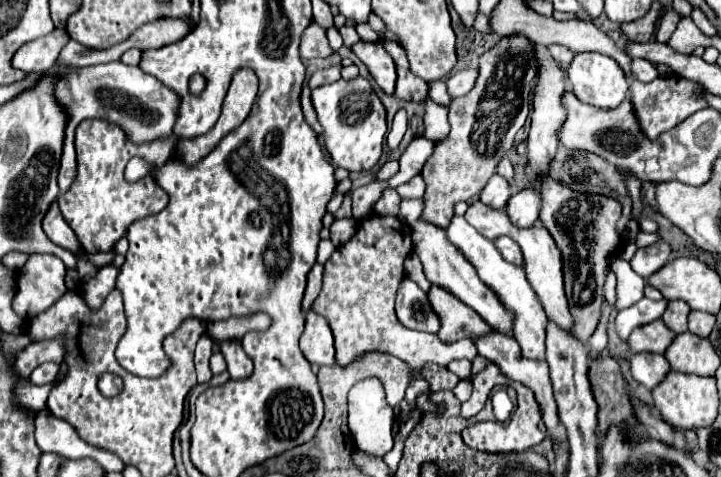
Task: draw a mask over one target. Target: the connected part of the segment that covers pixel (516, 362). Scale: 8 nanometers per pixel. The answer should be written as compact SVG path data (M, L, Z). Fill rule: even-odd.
M489 332L489 334L483 334L483 336L475 336L475 342L473 342L479 350L481 356L489 358L491 362L495 362L503 374L511 380L519 380L521 384L525 384L527 388L533 390L535 394L535 400L539 402L539 408L541 408L541 416L543 416L543 422L547 426L547 432L553 440L553 444L557 444L559 440L565 438L563 430L559 430L559 416L557 416L557 404L555 404L555 398L553 398L553 390L551 390L551 380L549 380L549 368L545 362L539 362L539 360L527 360L521 356L519 352L519 344L515 338L509 338L509 336L503 336L499 332Z

